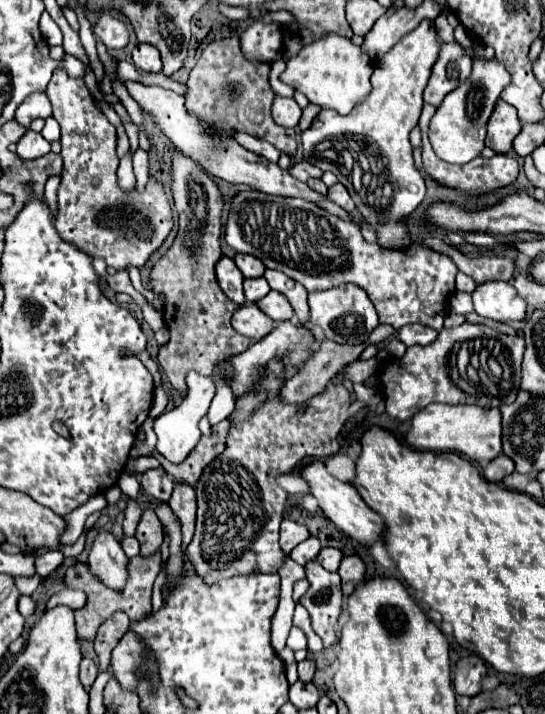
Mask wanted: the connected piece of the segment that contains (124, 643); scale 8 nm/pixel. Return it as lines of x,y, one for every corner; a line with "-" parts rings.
125,633
125,637
120,640
112,652
110,663
113,675
125,691
135,691
137,687
137,677
133,677
133,669
141,665
143,651
145,651
145,645
141,645
141,641
133,637
133,633

